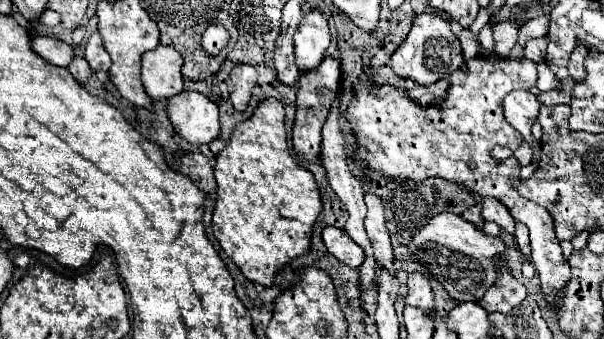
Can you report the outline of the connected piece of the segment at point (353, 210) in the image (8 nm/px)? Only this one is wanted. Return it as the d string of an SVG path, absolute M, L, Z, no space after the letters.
M339 101L333 103L331 113L329 113L329 117L327 117L325 125L323 125L321 161L323 161L323 167L325 167L325 171L327 171L327 181L329 181L329 185L333 187L333 191L337 193L337 197L339 197L339 199L343 201L343 205L347 207L347 213L349 213L349 219L347 219L347 225L345 225L347 235L349 235L357 245L361 245L361 247L365 249L365 255L367 255L367 257L365 257L365 263L361 265L359 273L361 273L361 289L363 289L363 287L369 287L369 285L373 283L377 263L375 263L375 259L373 259L373 249L371 249L369 237L367 237L367 233L365 233L365 229L363 229L363 219L365 219L367 209L365 209L365 201L363 201L361 179L357 179L357 177L351 173L351 169L349 169L351 161L345 157L345 135L343 135L341 129L339 129Z

